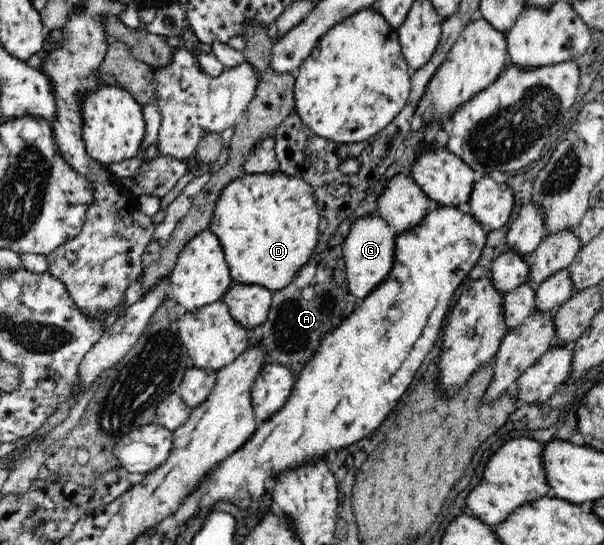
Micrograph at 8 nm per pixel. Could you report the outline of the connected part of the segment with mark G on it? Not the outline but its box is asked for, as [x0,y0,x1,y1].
[343,217,397,302]

